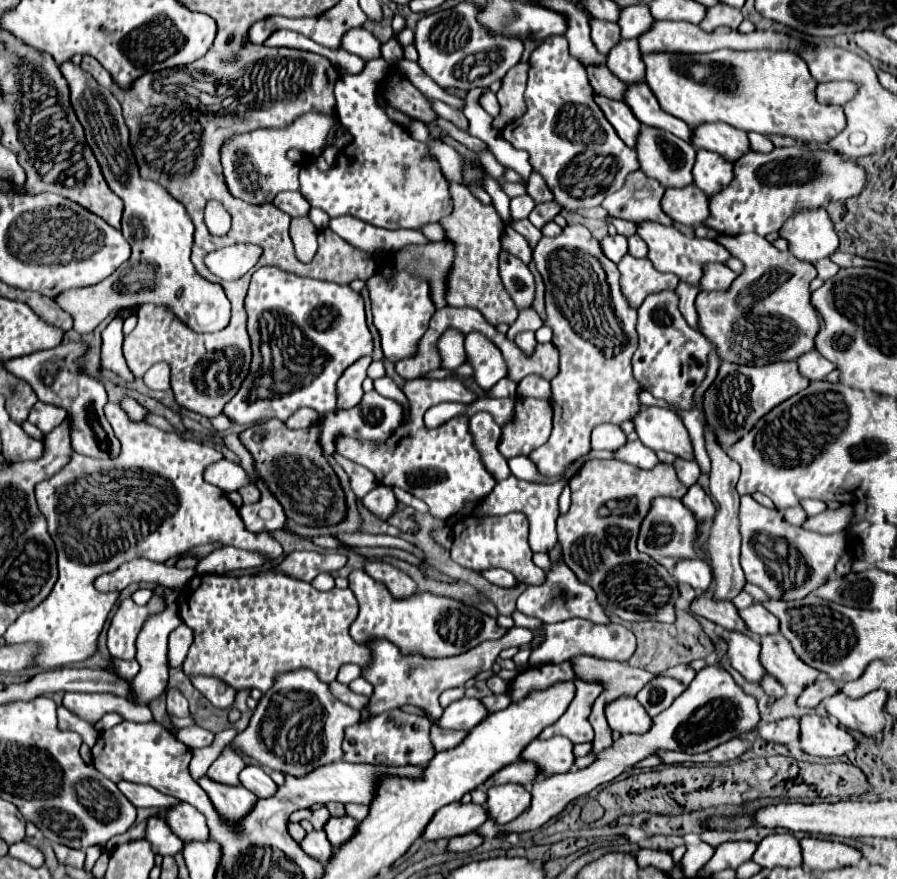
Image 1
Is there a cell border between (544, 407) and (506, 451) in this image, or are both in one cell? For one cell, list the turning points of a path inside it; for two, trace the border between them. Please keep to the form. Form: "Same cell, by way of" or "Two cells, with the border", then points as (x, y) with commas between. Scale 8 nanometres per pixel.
Same cell, by way of (528, 435)

